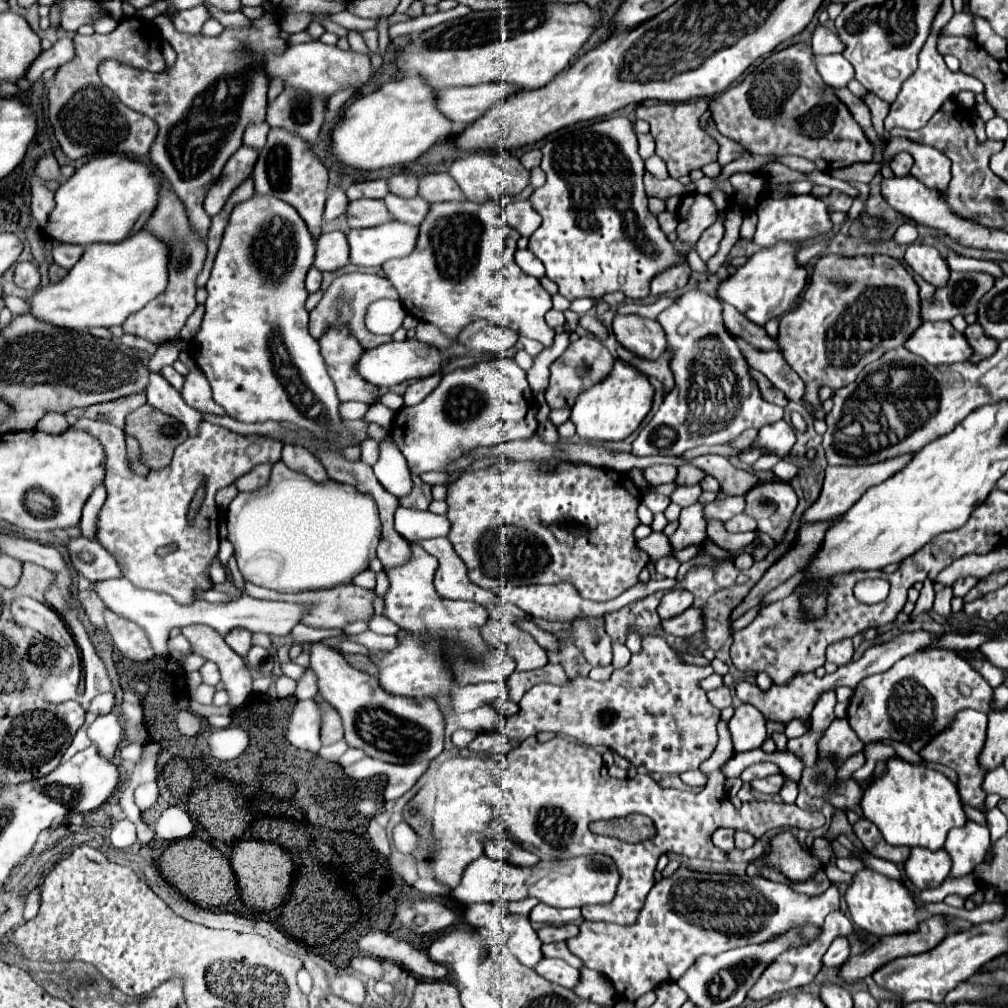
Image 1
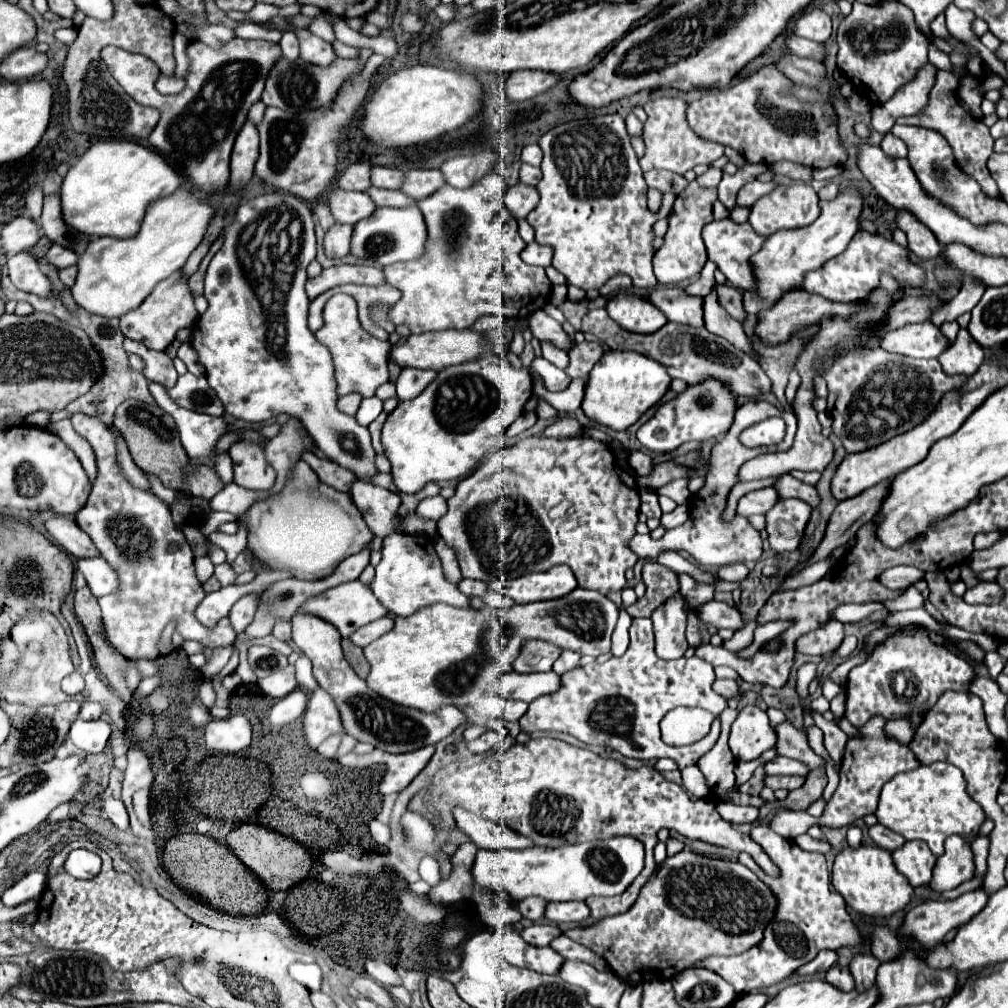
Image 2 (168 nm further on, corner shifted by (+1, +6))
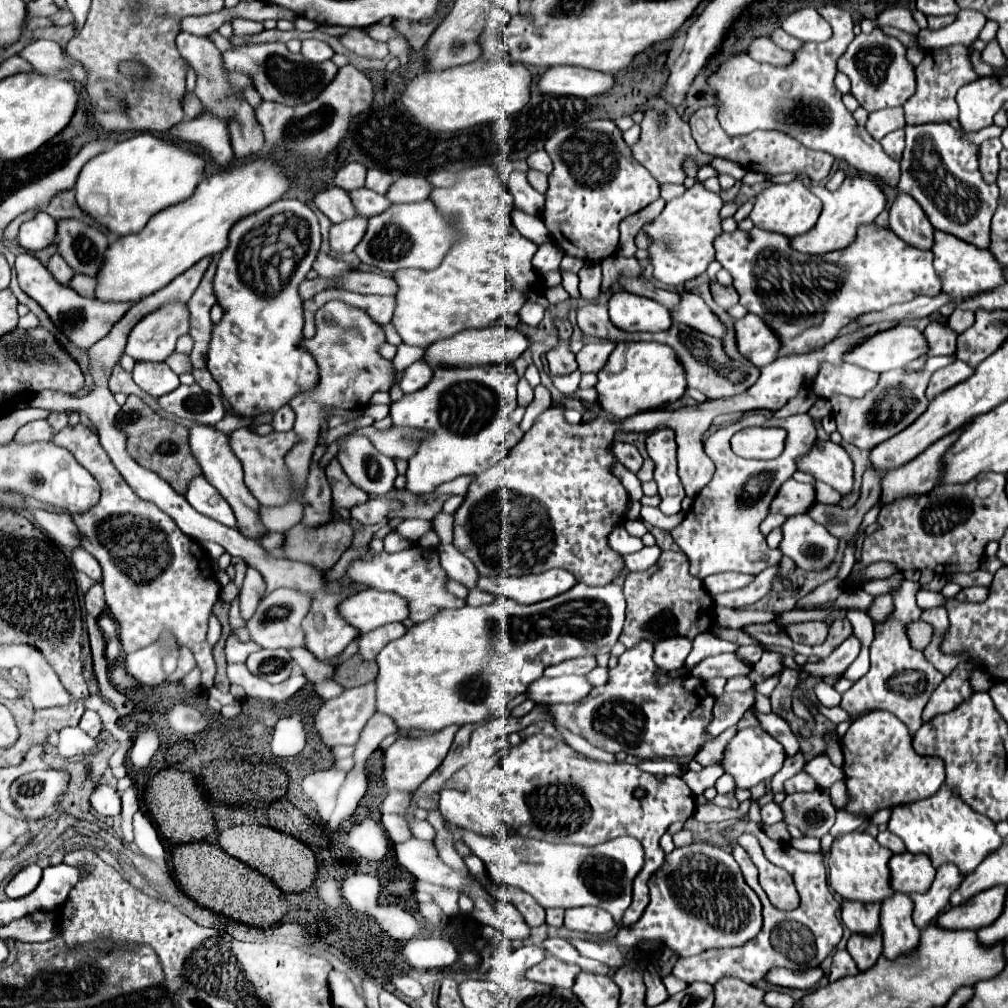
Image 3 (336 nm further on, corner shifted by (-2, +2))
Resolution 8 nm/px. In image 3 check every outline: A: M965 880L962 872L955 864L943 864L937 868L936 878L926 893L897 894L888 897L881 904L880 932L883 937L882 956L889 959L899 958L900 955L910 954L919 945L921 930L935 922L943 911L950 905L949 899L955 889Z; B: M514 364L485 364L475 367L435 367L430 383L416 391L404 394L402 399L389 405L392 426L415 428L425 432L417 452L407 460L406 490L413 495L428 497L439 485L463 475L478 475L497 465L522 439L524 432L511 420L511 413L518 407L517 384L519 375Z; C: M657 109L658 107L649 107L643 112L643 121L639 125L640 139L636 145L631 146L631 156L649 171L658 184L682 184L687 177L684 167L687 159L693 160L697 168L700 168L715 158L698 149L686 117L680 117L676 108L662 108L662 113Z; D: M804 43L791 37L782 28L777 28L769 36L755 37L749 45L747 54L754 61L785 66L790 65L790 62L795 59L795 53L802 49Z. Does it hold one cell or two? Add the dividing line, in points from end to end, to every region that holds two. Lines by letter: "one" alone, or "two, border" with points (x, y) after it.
A: two, border (909, 894), (912, 904), (912, 921), (921, 929)
B: one
C: one
D: two, border (768, 37), (781, 48), (790, 50), (794, 54)

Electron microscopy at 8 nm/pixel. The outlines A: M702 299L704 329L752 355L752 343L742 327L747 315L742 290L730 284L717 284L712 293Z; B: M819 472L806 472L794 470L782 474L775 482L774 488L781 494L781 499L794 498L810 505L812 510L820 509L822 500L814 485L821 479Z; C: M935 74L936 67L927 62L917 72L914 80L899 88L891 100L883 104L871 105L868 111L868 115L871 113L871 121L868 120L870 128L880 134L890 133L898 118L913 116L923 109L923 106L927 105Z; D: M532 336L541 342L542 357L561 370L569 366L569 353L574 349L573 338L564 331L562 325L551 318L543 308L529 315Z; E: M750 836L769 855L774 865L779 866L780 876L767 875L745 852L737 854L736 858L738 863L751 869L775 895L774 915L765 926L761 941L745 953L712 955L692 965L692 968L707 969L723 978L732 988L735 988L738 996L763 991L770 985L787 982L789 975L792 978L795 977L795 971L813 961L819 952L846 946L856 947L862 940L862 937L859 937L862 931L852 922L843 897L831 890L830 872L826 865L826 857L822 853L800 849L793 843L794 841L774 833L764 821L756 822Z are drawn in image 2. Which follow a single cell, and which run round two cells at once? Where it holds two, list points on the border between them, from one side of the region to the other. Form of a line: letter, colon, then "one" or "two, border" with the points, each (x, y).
A: two, border (715, 289), (718, 302), (734, 318), (741, 322)
B: two, border (789, 473), (799, 480), (813, 485)
C: one
D: two, border (541, 342), (550, 343), (567, 354)
E: one

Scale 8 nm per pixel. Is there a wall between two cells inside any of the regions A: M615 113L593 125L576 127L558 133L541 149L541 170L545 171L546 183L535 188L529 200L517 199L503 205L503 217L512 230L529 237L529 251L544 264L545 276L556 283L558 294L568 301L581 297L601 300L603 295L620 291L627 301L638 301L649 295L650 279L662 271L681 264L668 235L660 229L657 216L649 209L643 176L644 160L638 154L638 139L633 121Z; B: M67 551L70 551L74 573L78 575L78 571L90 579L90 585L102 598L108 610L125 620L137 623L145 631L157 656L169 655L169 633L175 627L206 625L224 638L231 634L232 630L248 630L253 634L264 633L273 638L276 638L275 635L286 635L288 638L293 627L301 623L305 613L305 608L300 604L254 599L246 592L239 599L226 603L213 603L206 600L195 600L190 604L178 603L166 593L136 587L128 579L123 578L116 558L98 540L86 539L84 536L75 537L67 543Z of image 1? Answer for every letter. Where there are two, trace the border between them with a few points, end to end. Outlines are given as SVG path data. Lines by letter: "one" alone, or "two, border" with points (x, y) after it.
A: two, border (529, 200), (528, 202), (540, 215), (541, 219), (539, 225), (529, 235), (530, 237)
B: two, border (122, 578), (99, 580), (91, 585)

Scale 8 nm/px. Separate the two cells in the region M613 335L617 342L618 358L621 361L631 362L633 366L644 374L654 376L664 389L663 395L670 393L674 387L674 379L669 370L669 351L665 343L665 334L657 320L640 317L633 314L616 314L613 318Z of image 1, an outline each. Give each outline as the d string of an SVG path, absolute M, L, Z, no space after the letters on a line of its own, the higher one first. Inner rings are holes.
M616 314L613 319L611 332L617 344L637 358L656 360L667 350L665 334L657 320L633 314Z
M617 344L618 358L621 361L631 362L633 366L644 374L654 376L661 384L664 389L663 395L666 396L670 393L670 389L674 387L674 379L671 371L669 370L669 351L665 350L665 353L660 356L659 359L648 361L642 358L637 358L636 355L630 353Z

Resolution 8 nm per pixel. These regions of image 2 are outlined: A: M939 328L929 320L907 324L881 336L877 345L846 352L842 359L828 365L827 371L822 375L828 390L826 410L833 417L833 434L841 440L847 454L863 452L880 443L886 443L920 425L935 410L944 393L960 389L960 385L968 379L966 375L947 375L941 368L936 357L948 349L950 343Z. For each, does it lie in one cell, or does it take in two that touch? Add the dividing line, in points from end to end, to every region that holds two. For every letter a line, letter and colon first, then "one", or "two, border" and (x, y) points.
A: two, border (877, 344), (885, 351), (899, 355), (913, 358), (935, 358)

